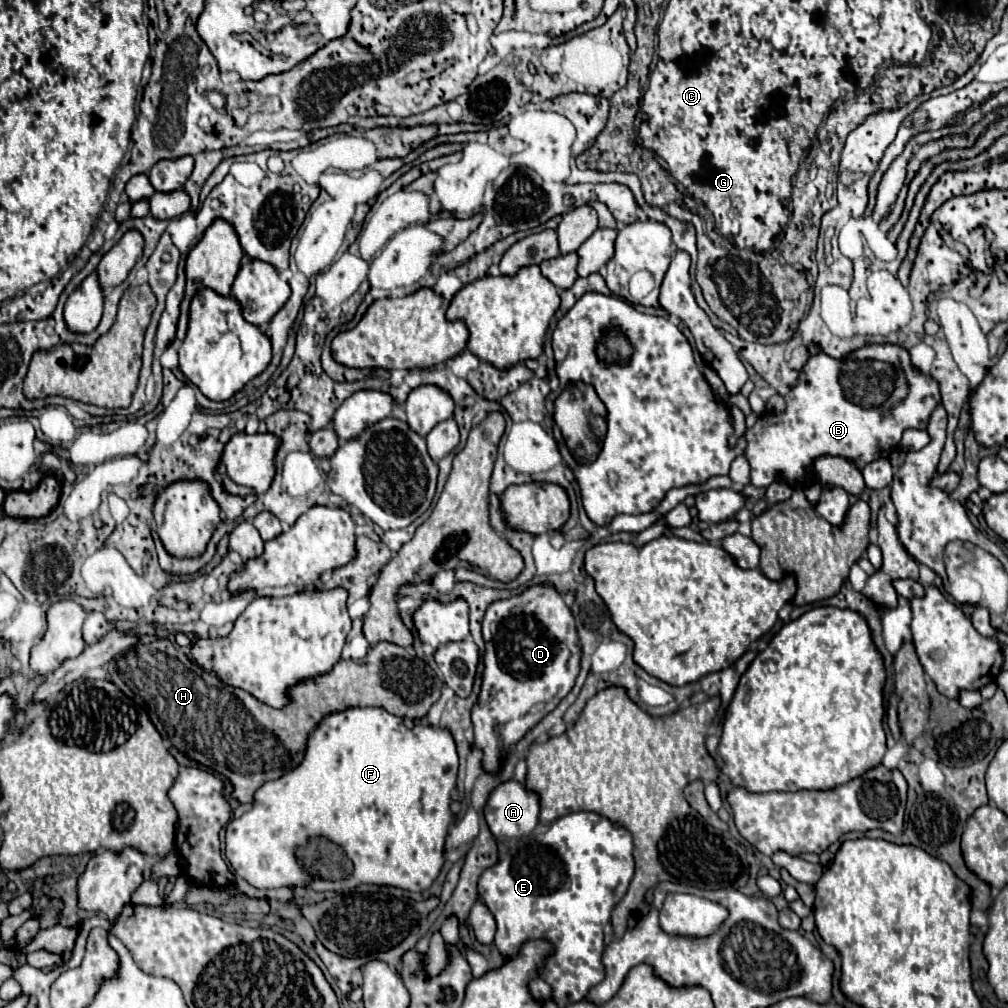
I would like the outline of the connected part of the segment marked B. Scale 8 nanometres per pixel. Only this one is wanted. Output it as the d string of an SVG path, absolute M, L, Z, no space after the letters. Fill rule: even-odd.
M866 344L856 352L836 360L824 352L814 354L802 368L798 384L786 394L786 408L782 412L764 414L758 422L746 430L746 458L750 462L750 476L754 486L770 486L776 480L782 480L790 486L804 488L816 480L816 472L812 462L824 454L836 454L840 458L848 458L848 462L856 462L860 470L882 458L882 454L890 454L898 448L904 430L926 430L928 418L932 410L940 404L940 384L930 376L916 370L910 362L910 354L906 348L898 344ZM898 362L906 362L906 380L908 380L908 396L892 404L894 392L898 392Z

